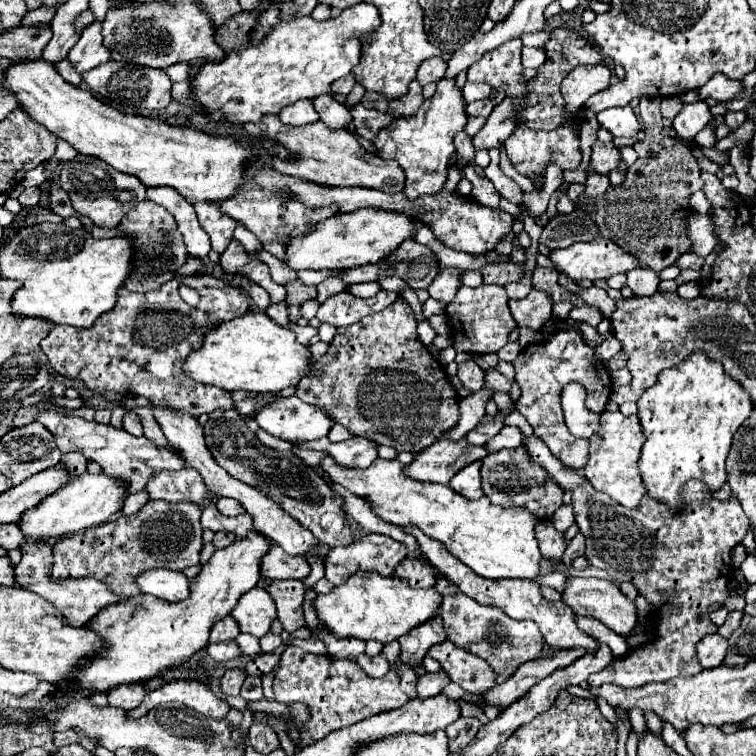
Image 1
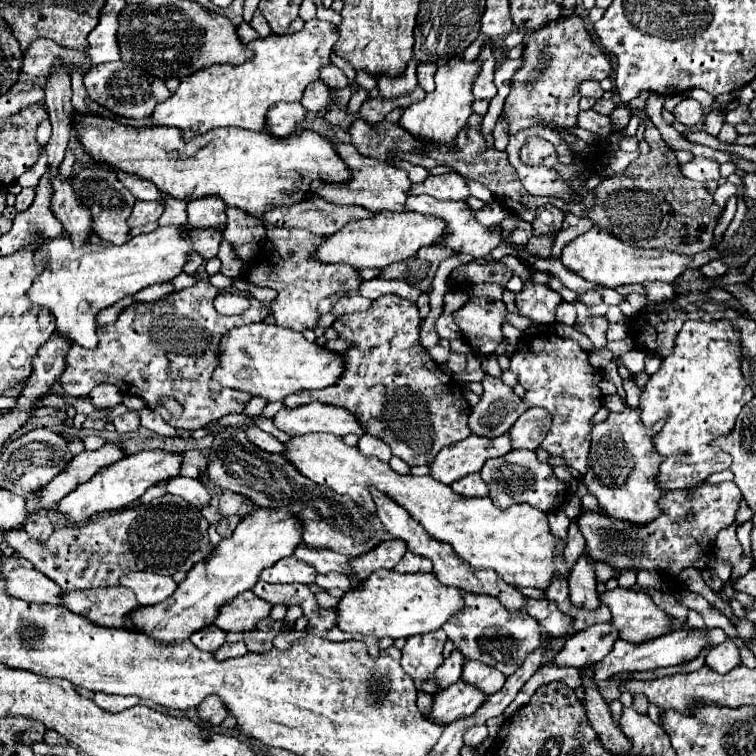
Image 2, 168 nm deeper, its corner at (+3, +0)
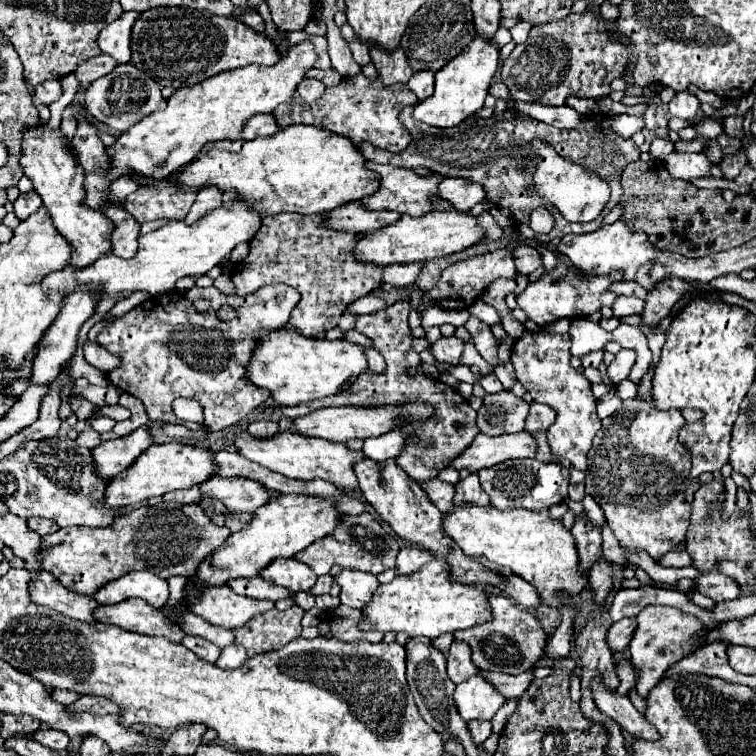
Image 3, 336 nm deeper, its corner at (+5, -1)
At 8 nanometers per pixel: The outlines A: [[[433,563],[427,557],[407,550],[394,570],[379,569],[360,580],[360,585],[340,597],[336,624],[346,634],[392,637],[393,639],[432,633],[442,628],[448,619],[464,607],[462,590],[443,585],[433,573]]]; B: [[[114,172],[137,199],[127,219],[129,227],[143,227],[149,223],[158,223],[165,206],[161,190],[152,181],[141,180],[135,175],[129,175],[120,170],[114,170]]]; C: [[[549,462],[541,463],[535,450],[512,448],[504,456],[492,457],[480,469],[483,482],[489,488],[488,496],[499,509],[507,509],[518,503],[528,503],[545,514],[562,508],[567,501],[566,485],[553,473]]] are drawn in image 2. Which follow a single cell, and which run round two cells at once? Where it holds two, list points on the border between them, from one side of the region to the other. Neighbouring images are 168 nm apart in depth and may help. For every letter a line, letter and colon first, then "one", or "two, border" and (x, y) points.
A: two, border (393, 570), (399, 572), (432, 572)
B: two, border (137, 200), (156, 200), (164, 205)
C: one

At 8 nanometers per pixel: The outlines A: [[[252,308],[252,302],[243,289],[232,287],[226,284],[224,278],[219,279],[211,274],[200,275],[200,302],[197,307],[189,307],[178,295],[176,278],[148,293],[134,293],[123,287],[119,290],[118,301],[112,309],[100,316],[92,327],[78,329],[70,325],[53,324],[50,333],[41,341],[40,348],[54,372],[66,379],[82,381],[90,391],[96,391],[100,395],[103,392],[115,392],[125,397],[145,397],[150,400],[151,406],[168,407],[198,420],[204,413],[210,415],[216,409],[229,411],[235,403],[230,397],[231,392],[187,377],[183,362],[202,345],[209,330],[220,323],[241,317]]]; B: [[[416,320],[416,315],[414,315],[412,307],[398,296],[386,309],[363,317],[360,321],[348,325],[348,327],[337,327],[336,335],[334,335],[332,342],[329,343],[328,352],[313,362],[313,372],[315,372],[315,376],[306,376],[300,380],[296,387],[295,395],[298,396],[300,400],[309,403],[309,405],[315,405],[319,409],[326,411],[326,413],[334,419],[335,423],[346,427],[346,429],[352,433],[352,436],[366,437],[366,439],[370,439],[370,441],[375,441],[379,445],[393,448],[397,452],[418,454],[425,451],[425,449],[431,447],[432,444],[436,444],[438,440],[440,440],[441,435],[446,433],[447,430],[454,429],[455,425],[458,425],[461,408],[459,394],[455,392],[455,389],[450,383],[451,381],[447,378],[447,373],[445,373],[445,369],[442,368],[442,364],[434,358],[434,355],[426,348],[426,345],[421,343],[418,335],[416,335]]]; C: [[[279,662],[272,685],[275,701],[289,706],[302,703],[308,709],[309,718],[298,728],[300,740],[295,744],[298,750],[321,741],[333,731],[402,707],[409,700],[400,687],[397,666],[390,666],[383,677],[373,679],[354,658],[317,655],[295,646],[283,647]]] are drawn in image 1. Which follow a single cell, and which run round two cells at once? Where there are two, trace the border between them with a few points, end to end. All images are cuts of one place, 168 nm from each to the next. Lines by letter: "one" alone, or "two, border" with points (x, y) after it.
A: one
B: one
C: one

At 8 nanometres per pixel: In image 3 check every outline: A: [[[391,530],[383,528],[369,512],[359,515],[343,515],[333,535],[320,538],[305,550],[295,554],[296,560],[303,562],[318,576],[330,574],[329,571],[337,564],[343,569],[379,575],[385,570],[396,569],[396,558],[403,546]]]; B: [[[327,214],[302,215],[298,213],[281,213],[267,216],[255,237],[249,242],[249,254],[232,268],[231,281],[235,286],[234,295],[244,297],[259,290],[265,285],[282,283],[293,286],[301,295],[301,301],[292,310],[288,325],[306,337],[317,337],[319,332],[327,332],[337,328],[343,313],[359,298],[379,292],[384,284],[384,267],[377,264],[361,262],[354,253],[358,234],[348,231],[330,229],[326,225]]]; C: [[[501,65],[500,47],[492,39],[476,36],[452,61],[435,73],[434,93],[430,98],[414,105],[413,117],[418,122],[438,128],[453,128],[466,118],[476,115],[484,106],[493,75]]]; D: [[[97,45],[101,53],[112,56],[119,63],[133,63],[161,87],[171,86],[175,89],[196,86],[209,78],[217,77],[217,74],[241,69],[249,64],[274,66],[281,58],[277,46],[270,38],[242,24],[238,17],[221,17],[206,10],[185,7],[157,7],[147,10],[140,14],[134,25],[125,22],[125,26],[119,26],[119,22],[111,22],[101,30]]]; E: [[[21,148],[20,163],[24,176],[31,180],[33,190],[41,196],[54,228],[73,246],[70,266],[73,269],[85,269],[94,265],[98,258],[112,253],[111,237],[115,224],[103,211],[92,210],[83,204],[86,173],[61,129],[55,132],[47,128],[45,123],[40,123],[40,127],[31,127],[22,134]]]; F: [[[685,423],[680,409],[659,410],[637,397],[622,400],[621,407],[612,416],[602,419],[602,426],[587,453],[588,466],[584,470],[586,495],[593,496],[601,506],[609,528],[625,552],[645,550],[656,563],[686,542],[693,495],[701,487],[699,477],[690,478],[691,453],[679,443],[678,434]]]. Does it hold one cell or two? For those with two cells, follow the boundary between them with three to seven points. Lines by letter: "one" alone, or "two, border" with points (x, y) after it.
A: one
B: one
C: one
D: two, border (134, 25), (131, 28), (130, 62)
E: one
F: one

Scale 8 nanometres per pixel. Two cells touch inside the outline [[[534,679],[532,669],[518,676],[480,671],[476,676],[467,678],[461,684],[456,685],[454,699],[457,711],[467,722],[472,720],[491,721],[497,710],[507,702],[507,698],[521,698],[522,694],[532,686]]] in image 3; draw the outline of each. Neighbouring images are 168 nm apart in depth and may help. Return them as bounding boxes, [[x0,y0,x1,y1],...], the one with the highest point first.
[[480,670,535,698],[454,673,507,722]]

